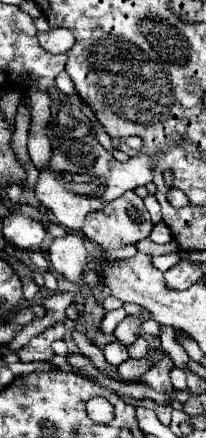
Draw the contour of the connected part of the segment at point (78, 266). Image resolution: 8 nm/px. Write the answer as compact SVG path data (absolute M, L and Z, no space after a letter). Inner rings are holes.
M68 231L62 237L54 237L48 249L50 263L58 273L62 273L70 283L82 283L88 269L88 253L84 237L80 233Z

